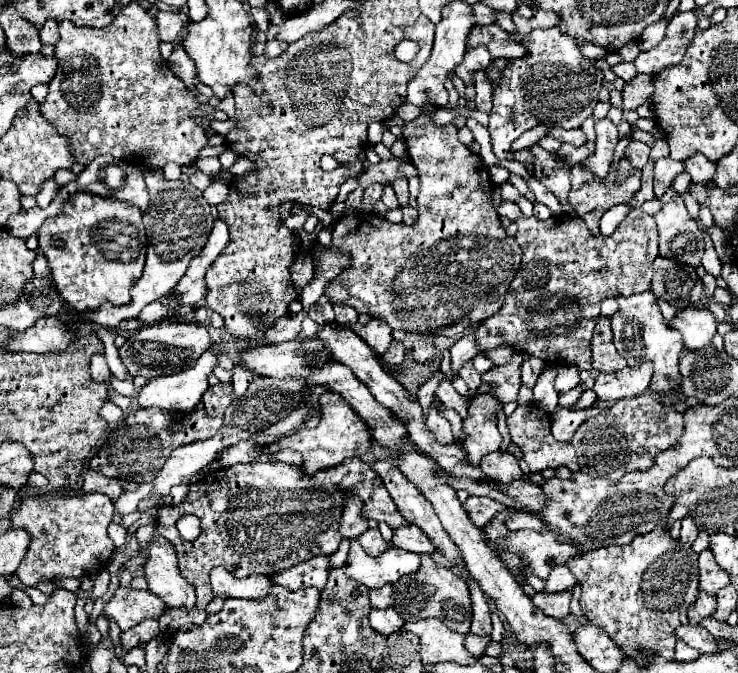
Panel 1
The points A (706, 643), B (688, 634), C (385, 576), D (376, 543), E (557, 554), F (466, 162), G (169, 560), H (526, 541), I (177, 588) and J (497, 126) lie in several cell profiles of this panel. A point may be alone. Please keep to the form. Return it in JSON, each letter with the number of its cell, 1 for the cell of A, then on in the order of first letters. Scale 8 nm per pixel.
{"A":1,"B":1,"C":2,"D":3,"E":4,"F":5,"G":6,"H":4,"I":6,"J":7}

